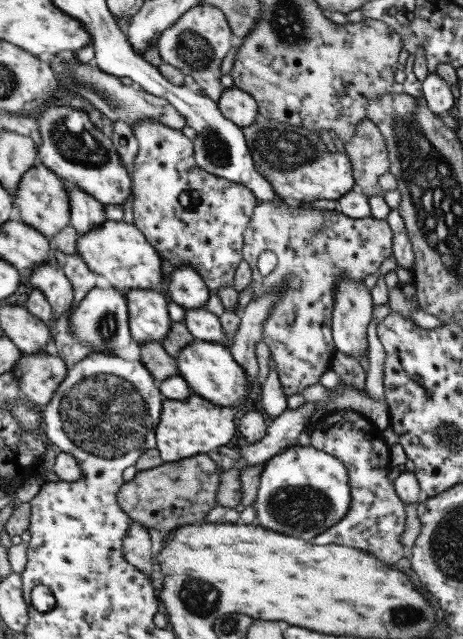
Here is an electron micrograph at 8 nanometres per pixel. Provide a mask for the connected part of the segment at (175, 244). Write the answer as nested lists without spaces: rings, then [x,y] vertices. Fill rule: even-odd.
[[[139,120],[133,124],[132,133],[137,142],[137,154],[131,166],[132,224],[142,232],[145,240],[155,248],[155,251],[175,265],[189,265],[203,280],[208,289],[214,293],[219,287],[232,287],[233,273],[239,265],[241,245],[243,245],[244,229],[253,213],[256,197],[240,183],[229,181],[217,175],[202,171],[193,160],[191,140],[181,134],[181,130],[169,128],[161,122],[153,120]],[[181,191],[189,193],[191,203],[182,207],[178,197]]]

